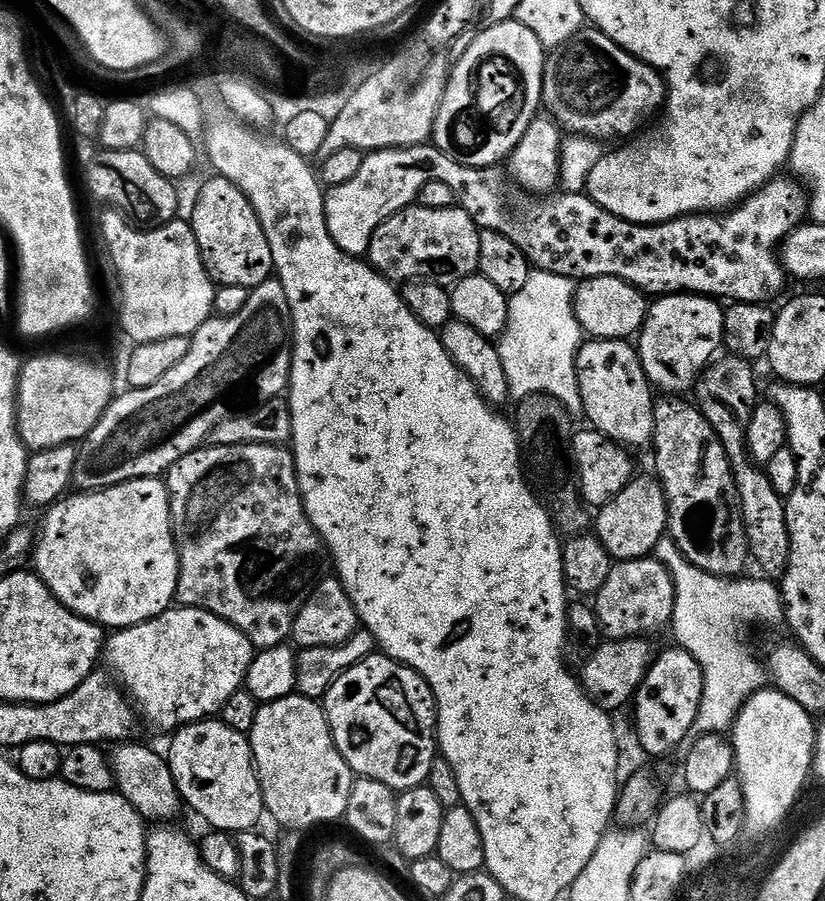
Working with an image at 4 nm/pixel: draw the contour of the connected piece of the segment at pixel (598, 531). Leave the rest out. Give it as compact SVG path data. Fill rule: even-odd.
M633 479L594 516L594 535L606 546L613 561L642 560L659 549L660 540L668 532L668 499L659 479Z

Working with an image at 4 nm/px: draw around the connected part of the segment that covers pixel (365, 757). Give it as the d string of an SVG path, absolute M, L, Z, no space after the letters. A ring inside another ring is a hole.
M373 654L362 662L350 666L350 670L343 672L334 682L334 686L330 686L330 690L324 695L322 707L338 750L357 777L382 782L393 790L418 788L427 781L427 767L404 768L412 756L411 744L416 740L414 733L404 732L404 724L412 724L420 716L420 708L416 705L416 700L426 696L425 689L421 687L421 684L421 677L417 676L413 668L391 660L389 656ZM407 688L416 688L412 692L413 697L407 692Z

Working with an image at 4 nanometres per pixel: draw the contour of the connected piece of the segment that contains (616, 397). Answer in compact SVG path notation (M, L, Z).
M585 339L576 359L576 373L584 406L583 419L588 419L595 431L609 436L615 444L637 450L653 443L657 397L644 372L639 351L630 345L628 340Z

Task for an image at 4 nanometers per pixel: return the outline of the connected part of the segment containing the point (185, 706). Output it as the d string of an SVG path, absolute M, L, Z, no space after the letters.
M173 606L158 618L147 620L133 628L121 628L107 637L102 653L103 663L112 667L120 684L132 695L138 711L152 728L160 732L175 733L177 728L196 724L220 714L232 700L236 691L245 687L252 665L254 649L250 638L229 620L215 616L205 608Z

